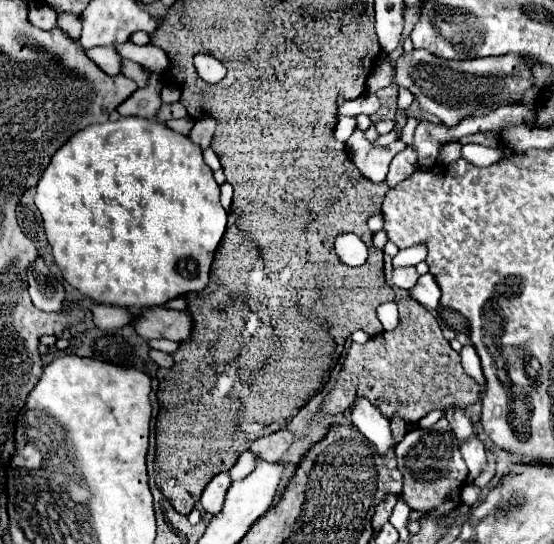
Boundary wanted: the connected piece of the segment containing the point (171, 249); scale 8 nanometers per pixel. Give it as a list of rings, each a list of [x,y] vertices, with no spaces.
[[[120,117],[114,123],[106,121],[100,125],[90,125],[88,129],[82,129],[80,133],[76,133],[76,137],[68,139],[66,145],[62,145],[54,153],[50,165],[40,177],[36,185],[34,201],[44,221],[44,231],[52,247],[54,263],[60,267],[64,279],[74,289],[84,291],[82,295],[94,299],[96,303],[118,305],[118,307],[158,307],[184,293],[204,289],[204,285],[208,283],[208,273],[210,273],[210,265],[214,259],[214,251],[226,231],[226,211],[220,205],[220,189],[212,177],[212,169],[202,159],[202,149],[194,145],[186,135],[168,129],[164,123],[142,119],[142,117]]]

